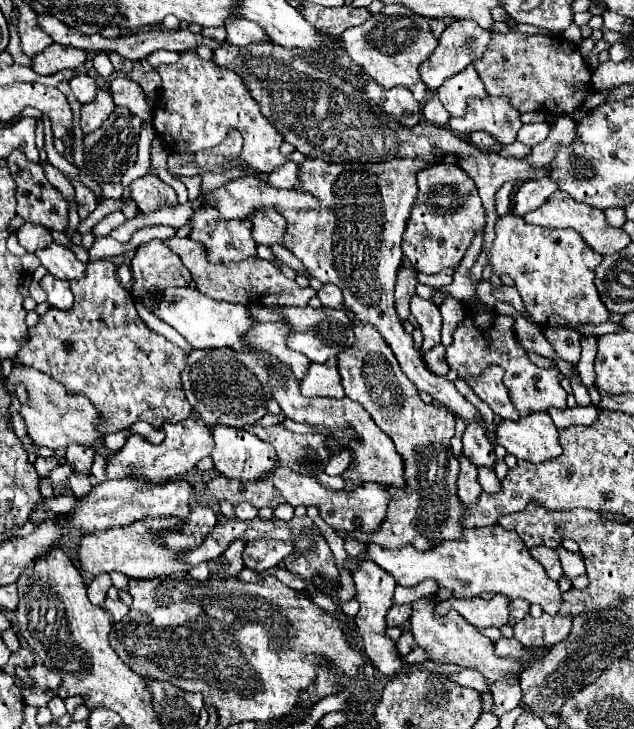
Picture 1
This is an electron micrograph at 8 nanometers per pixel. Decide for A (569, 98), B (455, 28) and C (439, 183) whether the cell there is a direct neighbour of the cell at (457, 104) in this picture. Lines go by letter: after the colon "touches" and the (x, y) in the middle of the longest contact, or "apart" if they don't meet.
A: touches (480, 78)
B: touches (452, 75)
C: apart

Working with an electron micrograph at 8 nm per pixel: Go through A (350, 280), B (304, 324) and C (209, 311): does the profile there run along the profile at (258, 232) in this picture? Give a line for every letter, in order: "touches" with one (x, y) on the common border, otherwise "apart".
A: touches (285, 228)
B: apart
C: apart

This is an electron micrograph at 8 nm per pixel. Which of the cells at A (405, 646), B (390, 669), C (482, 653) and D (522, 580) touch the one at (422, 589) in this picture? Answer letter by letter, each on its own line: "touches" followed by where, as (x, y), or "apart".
A: apart
B: touches (393, 593)
C: touches (422, 597)
D: touches (420, 582)

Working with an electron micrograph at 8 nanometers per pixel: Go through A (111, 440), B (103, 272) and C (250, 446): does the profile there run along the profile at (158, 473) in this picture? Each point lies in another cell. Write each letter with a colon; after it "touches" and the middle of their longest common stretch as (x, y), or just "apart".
A: touches (123, 444)
B: touches (177, 421)
C: touches (212, 440)

